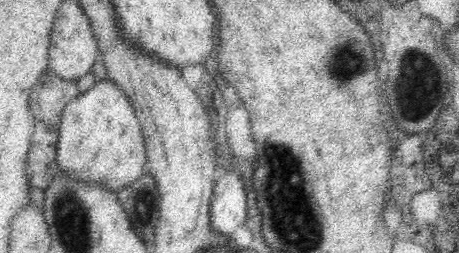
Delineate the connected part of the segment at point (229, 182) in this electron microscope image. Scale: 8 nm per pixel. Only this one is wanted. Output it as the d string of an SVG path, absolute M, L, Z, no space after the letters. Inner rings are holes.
M220 172L210 202L210 229L226 237L246 220L246 195L238 172Z

